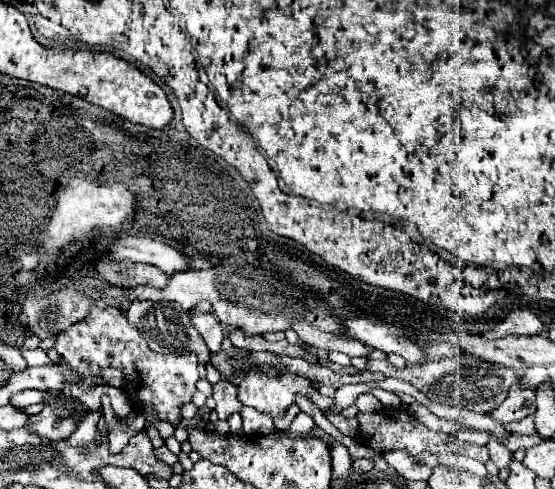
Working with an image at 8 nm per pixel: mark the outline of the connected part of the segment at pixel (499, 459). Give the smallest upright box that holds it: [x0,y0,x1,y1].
[488,438,512,470]

